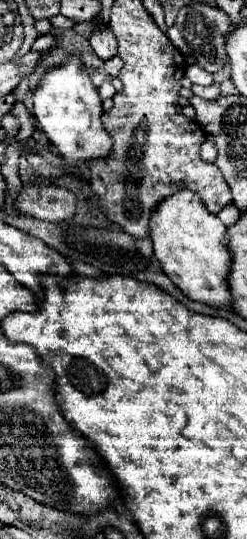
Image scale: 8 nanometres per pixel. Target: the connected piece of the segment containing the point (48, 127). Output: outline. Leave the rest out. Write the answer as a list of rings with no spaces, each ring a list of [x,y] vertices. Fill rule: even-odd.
[[[69,58],[65,66],[49,70],[45,74],[35,92],[33,114],[37,126],[57,148],[59,156],[65,160],[67,166],[77,166],[79,162],[89,162],[109,156],[113,140],[101,122],[103,114],[101,98],[97,94],[97,88],[91,84],[89,74],[85,72],[79,58]]]

